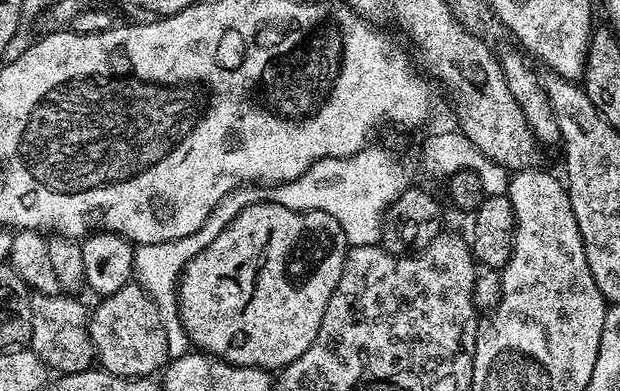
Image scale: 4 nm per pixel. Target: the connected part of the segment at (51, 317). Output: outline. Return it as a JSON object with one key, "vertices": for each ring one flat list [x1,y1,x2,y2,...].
{"vertices":[[36,293,32,300,30,349,52,371,62,375,88,371,94,365,96,357,96,345,88,329,89,310,77,299,79,298,69,294]]}

